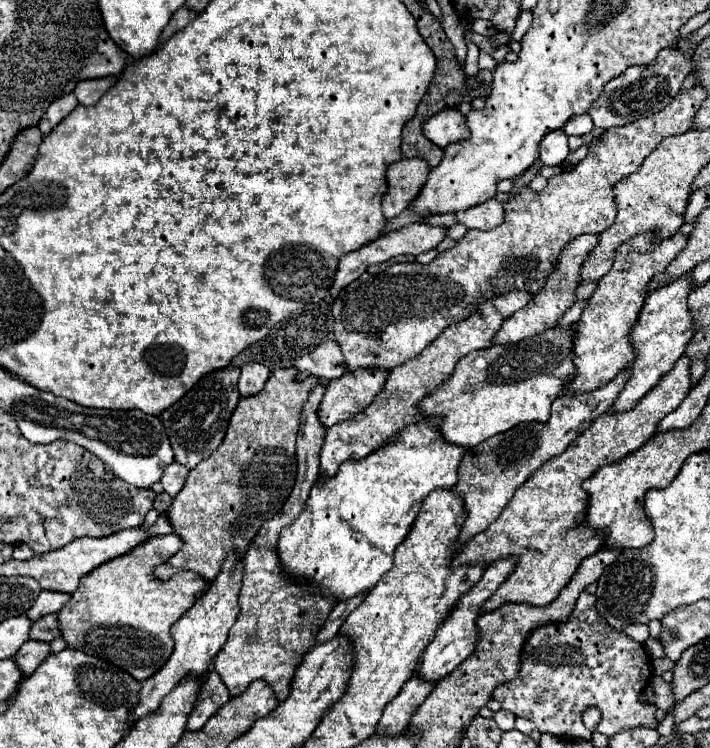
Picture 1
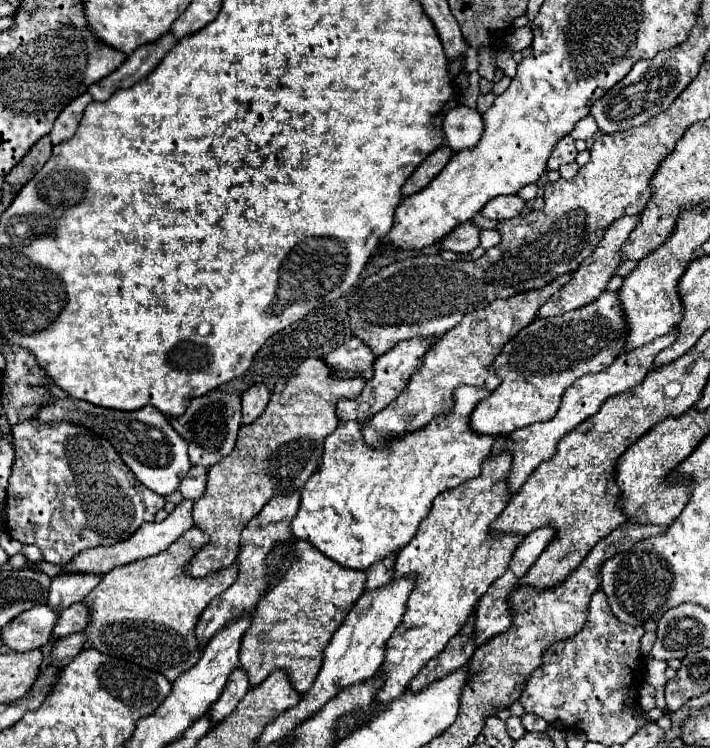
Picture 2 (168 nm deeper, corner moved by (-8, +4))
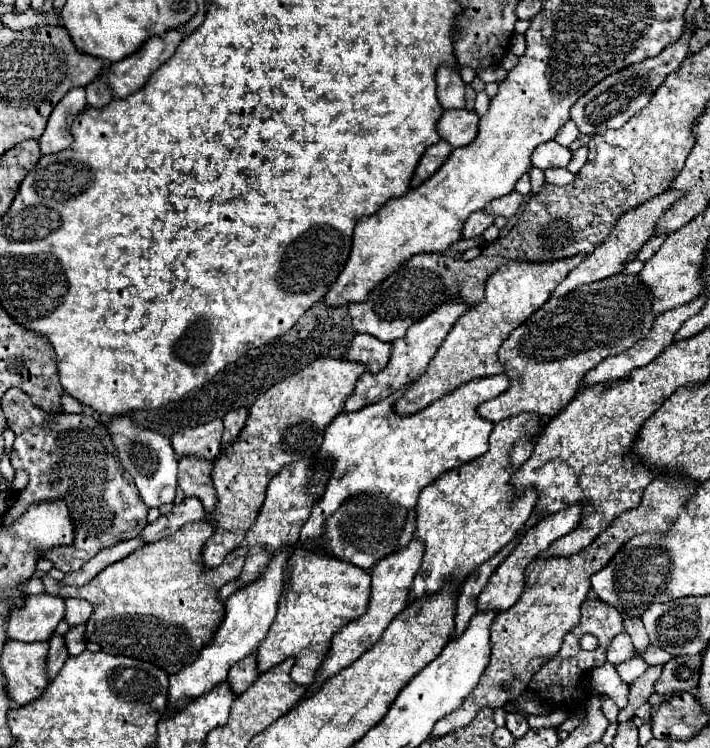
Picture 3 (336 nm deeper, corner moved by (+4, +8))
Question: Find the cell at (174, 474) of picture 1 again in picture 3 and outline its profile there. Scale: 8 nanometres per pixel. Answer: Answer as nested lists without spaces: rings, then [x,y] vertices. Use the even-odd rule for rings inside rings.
[[[184,456],[178,464],[178,486],[184,490],[186,496],[200,498],[206,512],[214,512],[218,504],[212,484],[212,468],[214,460],[198,456]]]

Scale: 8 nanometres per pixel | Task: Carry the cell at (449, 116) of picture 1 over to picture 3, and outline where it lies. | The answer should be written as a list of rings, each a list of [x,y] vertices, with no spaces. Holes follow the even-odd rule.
[[[448,110],[438,122],[440,136],[452,144],[452,148],[468,146],[478,134],[478,114],[470,110]]]

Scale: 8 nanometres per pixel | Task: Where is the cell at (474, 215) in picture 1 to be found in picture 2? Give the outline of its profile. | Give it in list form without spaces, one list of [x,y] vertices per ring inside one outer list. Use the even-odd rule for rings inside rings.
[[[512,194],[512,196],[496,196],[480,210],[480,214],[490,218],[490,220],[506,220],[506,218],[518,216],[522,212],[524,204],[526,202],[522,198],[518,198],[516,194]]]

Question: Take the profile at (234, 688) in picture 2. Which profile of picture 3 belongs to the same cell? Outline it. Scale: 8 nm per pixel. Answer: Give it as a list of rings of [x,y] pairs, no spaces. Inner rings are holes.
[[[250,654],[230,668],[228,684],[232,684],[232,690],[236,694],[242,694],[248,686],[252,686],[256,682],[258,676],[260,676],[260,672],[258,672],[258,664],[256,664],[256,654]]]

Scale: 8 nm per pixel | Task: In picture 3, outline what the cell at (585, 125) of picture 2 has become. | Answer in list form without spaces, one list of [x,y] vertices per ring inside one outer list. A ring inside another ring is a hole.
[[[572,120],[568,124],[564,124],[564,128],[560,128],[560,132],[554,136],[554,140],[558,144],[564,144],[564,146],[570,146],[576,138],[578,138],[578,130],[576,130],[576,124]]]

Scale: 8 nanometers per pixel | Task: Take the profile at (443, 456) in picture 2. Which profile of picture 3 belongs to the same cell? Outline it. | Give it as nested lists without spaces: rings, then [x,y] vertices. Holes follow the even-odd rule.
[[[506,374],[472,380],[464,384],[464,388],[442,396],[426,410],[406,418],[398,416],[394,410],[394,404],[402,394],[396,390],[386,400],[374,402],[358,412],[344,412],[336,416],[328,424],[324,442],[316,454],[320,462],[332,462],[330,480],[322,498],[314,504],[308,522],[302,526],[300,540],[314,544],[316,538],[322,536],[324,520],[334,514],[334,510],[338,510],[346,498],[360,492],[384,494],[394,504],[408,510],[414,508],[420,492],[442,472],[470,462],[488,450],[488,436],[494,424],[480,418],[478,406],[506,392],[508,386],[510,380]],[[392,420],[398,420],[398,424]]]

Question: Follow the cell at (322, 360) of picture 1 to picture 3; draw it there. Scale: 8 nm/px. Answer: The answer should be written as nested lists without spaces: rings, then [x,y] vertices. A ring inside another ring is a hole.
[[[356,334],[352,340],[352,346],[348,348],[348,360],[362,362],[368,366],[370,372],[380,372],[386,368],[390,354],[392,354],[392,344],[376,340],[370,334]]]

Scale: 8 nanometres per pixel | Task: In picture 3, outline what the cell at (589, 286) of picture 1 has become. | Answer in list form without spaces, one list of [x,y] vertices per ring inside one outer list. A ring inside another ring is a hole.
[[[663,233],[661,235],[654,236],[651,238],[640,250],[636,259],[638,260],[648,260],[652,257],[652,255],[661,247],[664,243],[668,234]]]

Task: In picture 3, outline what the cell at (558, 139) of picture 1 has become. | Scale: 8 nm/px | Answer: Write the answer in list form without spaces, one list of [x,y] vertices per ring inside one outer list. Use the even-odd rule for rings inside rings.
[[[554,140],[540,144],[534,154],[532,154],[532,166],[540,168],[540,170],[548,170],[548,168],[566,168],[568,162],[572,158],[570,148],[564,148],[560,144],[556,144]]]

